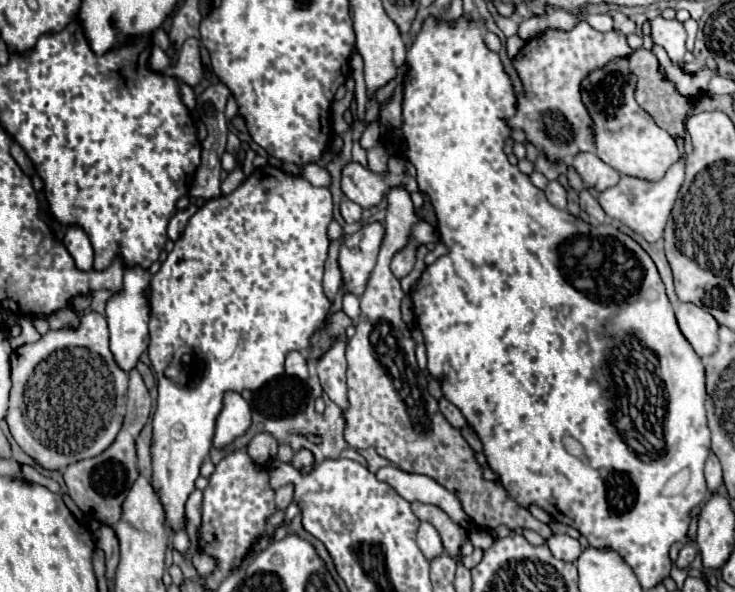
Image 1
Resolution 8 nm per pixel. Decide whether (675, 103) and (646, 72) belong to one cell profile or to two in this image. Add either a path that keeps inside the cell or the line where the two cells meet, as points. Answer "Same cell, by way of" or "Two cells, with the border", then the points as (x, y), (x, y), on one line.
Same cell, by way of (657, 90)

